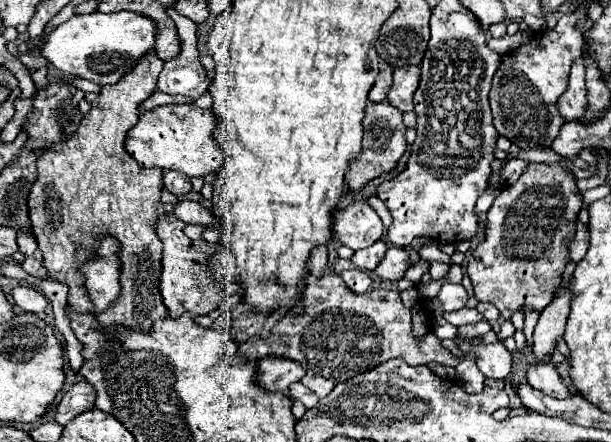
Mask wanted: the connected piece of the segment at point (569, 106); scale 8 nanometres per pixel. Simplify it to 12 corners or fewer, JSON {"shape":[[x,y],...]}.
{"shape":[[584,60],[572,64],[568,90],[558,100],[564,122],[588,108]]}

